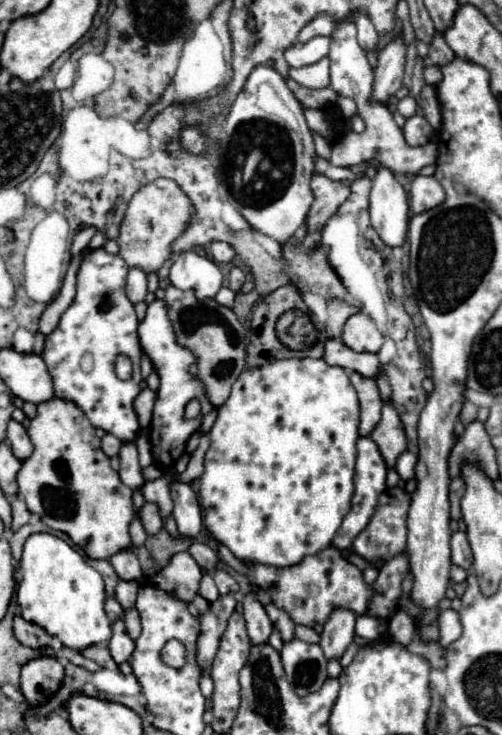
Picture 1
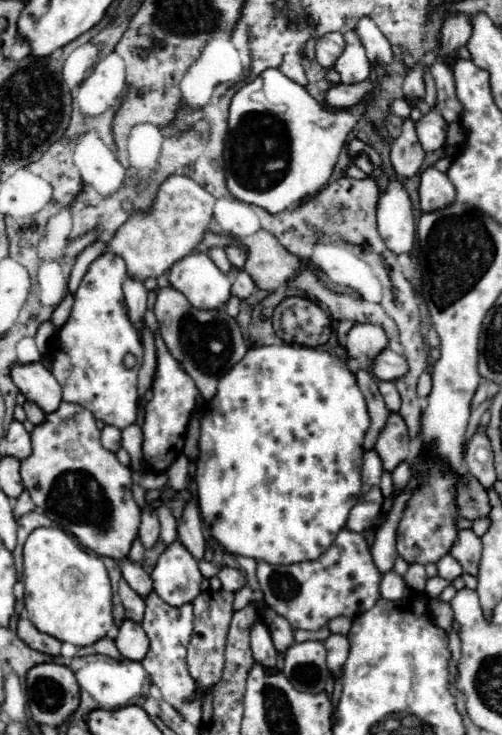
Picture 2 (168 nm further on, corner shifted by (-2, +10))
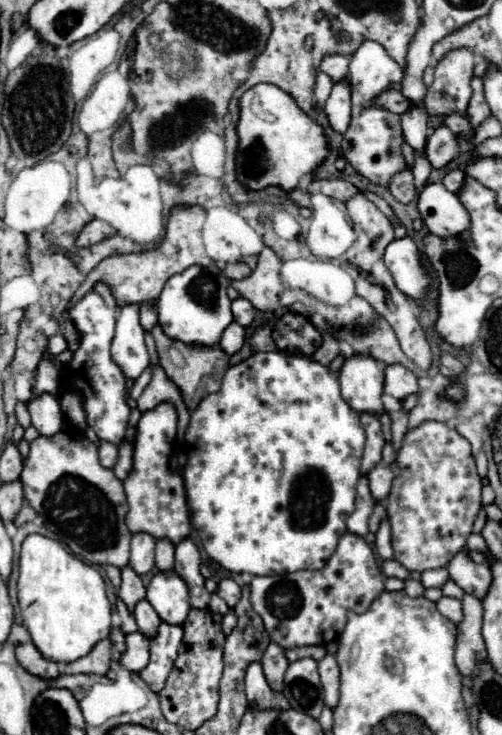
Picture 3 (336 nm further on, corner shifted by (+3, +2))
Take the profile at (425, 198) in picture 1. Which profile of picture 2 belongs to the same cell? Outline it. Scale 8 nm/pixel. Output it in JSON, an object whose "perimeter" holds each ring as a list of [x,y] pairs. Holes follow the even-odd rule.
{"perimeter":[[[431,166],[421,174],[419,196],[421,196],[421,210],[435,212],[437,208],[445,208],[445,204],[453,204],[455,188],[447,178],[447,174]]]}

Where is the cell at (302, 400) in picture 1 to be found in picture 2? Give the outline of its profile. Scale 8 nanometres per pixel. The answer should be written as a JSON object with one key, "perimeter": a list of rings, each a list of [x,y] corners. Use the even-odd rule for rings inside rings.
{"perimeter":[[[281,344],[281,346],[259,346],[249,348],[245,358],[239,360],[221,380],[215,398],[205,404],[201,416],[201,438],[199,438],[199,458],[197,458],[197,504],[201,518],[209,528],[211,536],[227,552],[235,556],[249,556],[255,560],[265,560],[267,564],[295,564],[305,560],[317,560],[329,544],[335,540],[337,532],[345,526],[345,520],[359,500],[361,492],[361,464],[363,464],[363,436],[369,428],[369,414],[365,408],[365,398],[357,386],[355,374],[345,366],[333,362],[329,352],[317,348],[305,348],[299,344]]]}

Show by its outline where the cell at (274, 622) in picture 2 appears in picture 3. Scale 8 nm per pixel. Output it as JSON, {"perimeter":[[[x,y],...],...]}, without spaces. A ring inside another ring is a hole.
{"perimeter":[[[270,642],[268,648],[264,650],[262,664],[264,664],[264,674],[268,676],[268,684],[272,684],[272,690],[282,690],[280,684],[284,680],[286,668],[288,668],[288,658],[276,642]]]}

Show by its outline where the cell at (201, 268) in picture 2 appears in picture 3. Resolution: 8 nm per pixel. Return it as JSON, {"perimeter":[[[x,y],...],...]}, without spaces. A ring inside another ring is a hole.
{"perimeter":[[[190,266],[184,272],[174,274],[166,282],[156,308],[164,332],[168,332],[172,340],[184,340],[186,344],[218,344],[224,328],[234,320],[224,286],[208,268],[202,266]]]}

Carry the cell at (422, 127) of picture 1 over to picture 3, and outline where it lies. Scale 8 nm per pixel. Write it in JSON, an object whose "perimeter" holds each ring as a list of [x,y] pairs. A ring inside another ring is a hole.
{"perimeter":[[[446,126],[436,128],[428,136],[426,148],[424,148],[424,156],[428,158],[432,168],[446,166],[458,154],[460,154],[460,150],[458,150],[458,144],[456,144],[456,136]]]}

